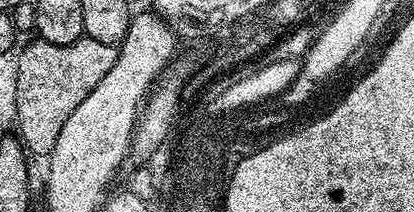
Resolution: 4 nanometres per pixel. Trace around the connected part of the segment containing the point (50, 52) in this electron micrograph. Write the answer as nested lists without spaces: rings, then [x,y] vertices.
[[[38,37],[32,39],[32,43],[17,55],[17,135],[32,156],[47,157],[53,145],[57,145],[57,137],[61,129],[65,129],[65,121],[69,121],[73,109],[97,89],[105,73],[113,69],[119,52],[116,44],[86,37],[69,45],[53,45]]]

